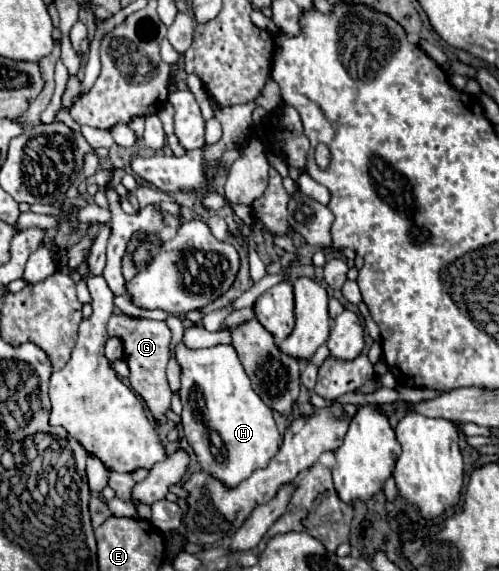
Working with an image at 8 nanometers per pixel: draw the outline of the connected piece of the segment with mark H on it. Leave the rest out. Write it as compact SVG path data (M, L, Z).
M184 343L176 347L176 359L182 369L182 431L188 441L188 445L194 449L196 463L202 471L210 473L212 477L220 479L228 489L240 485L244 479L248 479L256 469L264 469L270 459L276 455L280 447L280 433L274 423L272 409L264 405L264 401L254 393L250 387L250 379L244 373L244 367L236 355L236 349L232 345L216 345L208 349L188 349Z

